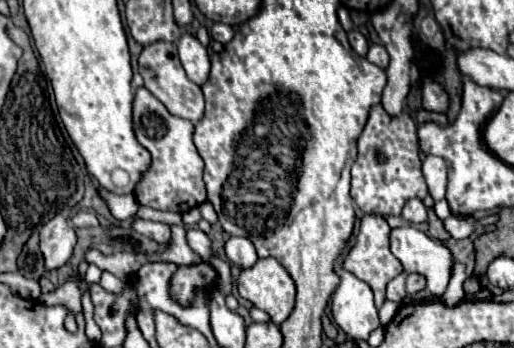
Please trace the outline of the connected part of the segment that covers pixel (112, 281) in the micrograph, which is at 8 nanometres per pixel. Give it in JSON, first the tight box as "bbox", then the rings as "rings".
{"bbox":[99,270,123,294],"rings":[[[103,270],[103,276],[101,276],[101,282],[99,282],[105,290],[109,290],[109,292],[115,292],[115,294],[119,294],[121,290],[123,290],[123,280],[119,280],[117,276],[113,276],[111,272],[105,272]]]}

